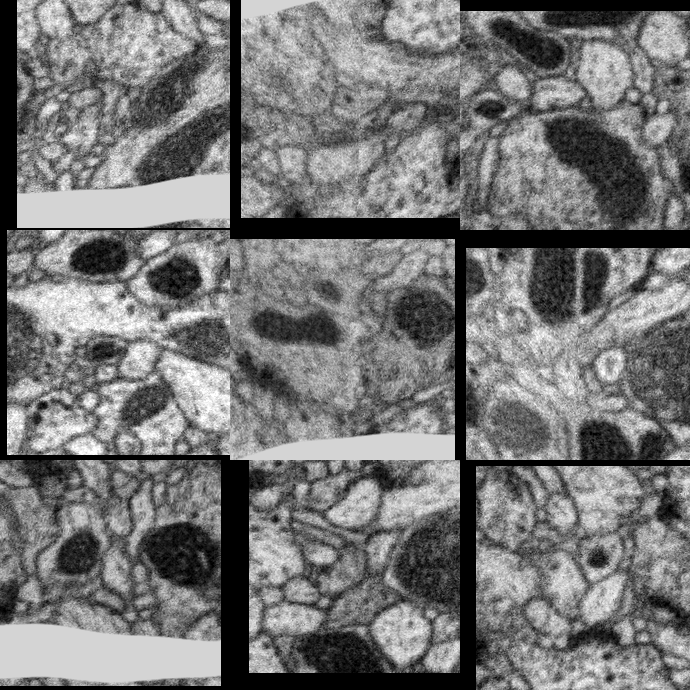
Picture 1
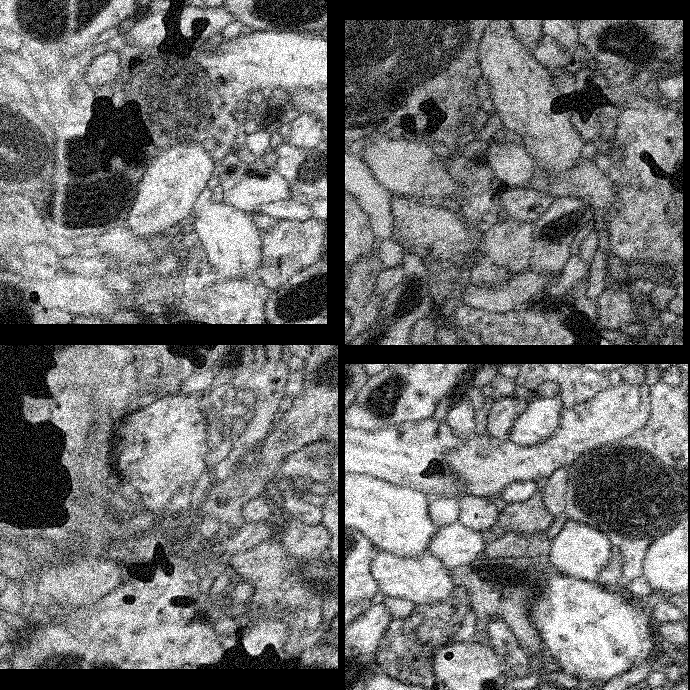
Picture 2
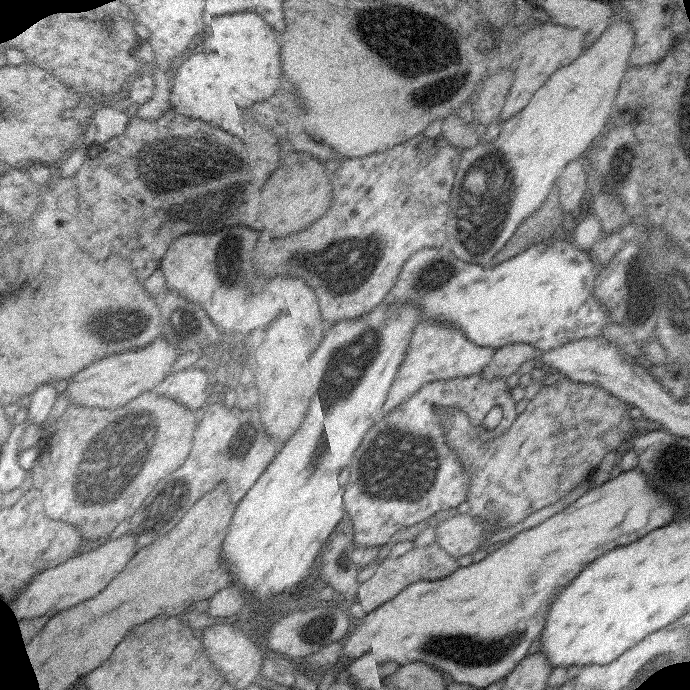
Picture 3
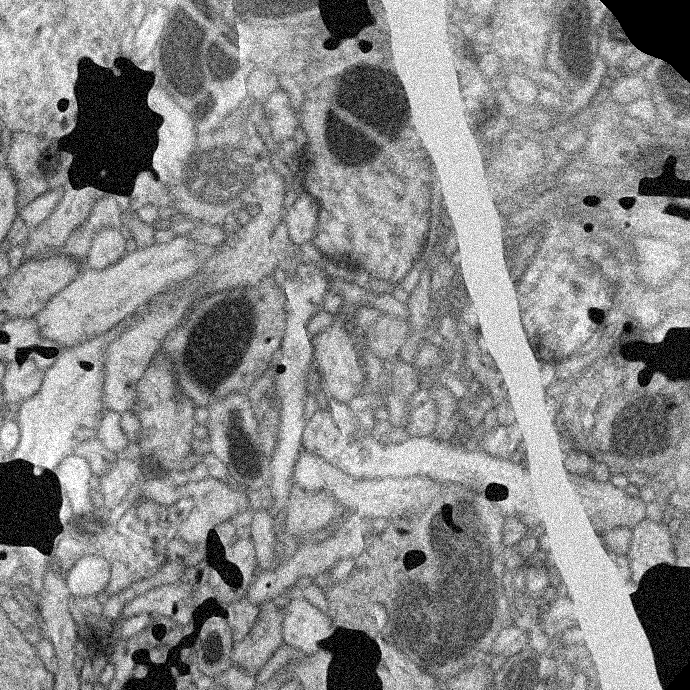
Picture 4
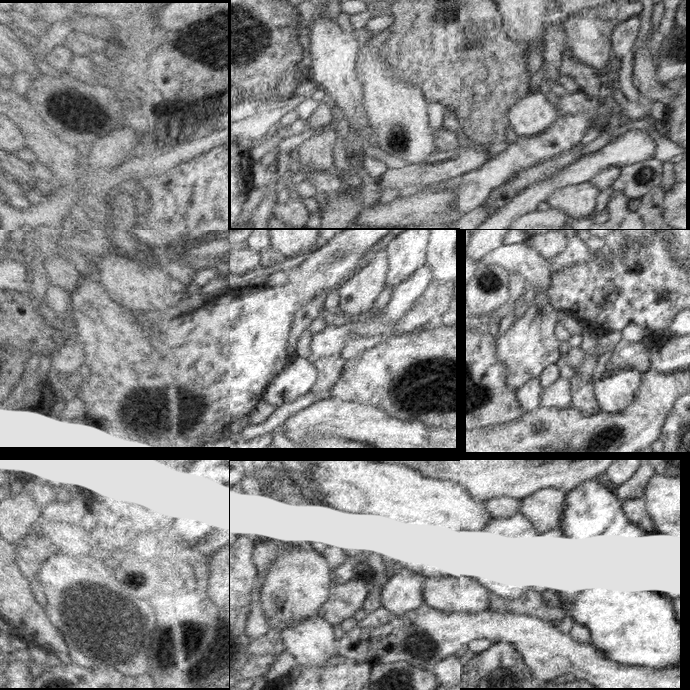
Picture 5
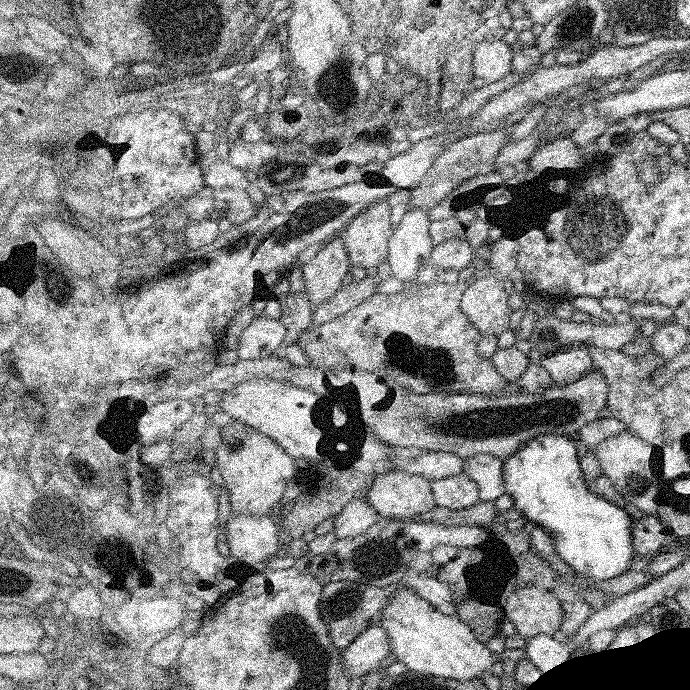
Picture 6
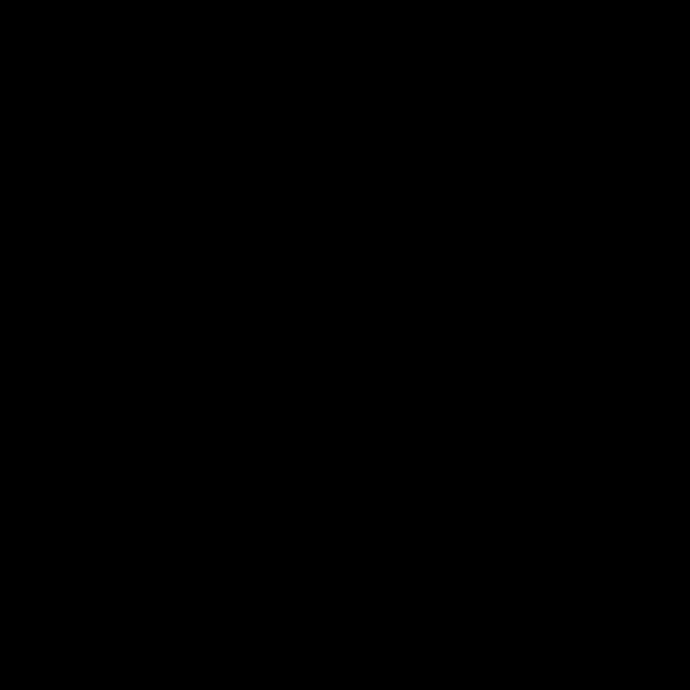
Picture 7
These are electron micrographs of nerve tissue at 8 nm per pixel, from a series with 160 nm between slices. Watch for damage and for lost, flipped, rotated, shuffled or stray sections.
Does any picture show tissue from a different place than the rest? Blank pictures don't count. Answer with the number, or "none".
3

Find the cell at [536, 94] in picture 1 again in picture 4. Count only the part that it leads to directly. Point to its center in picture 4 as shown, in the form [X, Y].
[343, 377]

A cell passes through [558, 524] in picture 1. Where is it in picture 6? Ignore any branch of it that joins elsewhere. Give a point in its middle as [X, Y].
[494, 60]

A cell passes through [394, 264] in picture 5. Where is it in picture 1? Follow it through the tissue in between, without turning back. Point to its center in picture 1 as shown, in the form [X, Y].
[605, 68]

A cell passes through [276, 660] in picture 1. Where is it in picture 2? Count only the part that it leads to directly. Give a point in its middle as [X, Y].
[426, 579]

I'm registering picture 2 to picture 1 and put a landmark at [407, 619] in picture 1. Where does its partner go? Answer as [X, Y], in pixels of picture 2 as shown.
[589, 544]

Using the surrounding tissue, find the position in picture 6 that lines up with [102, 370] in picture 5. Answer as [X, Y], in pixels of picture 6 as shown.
[41, 344]

